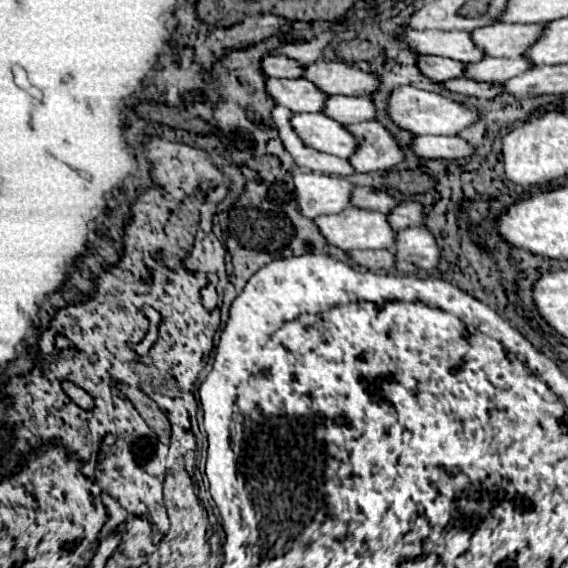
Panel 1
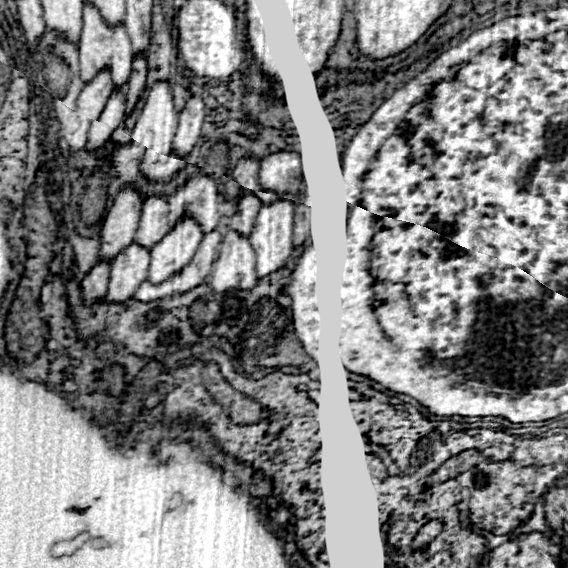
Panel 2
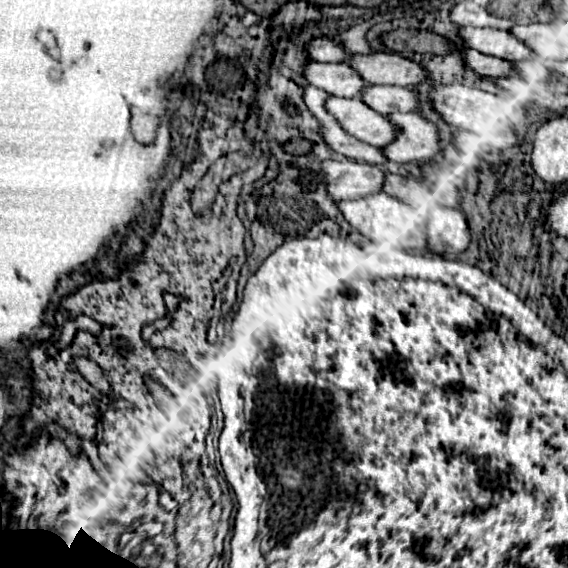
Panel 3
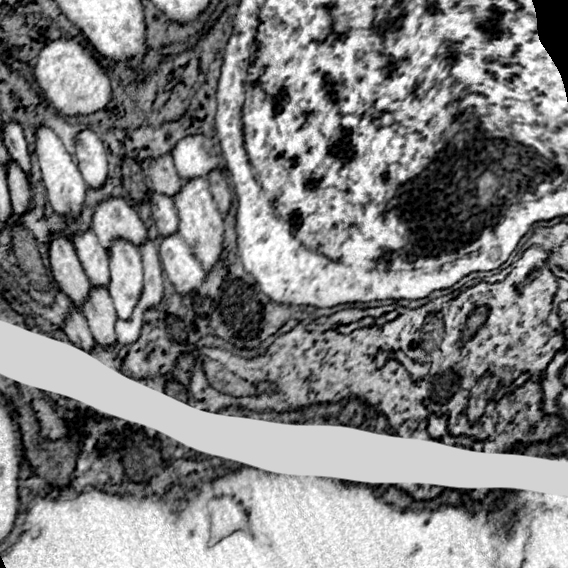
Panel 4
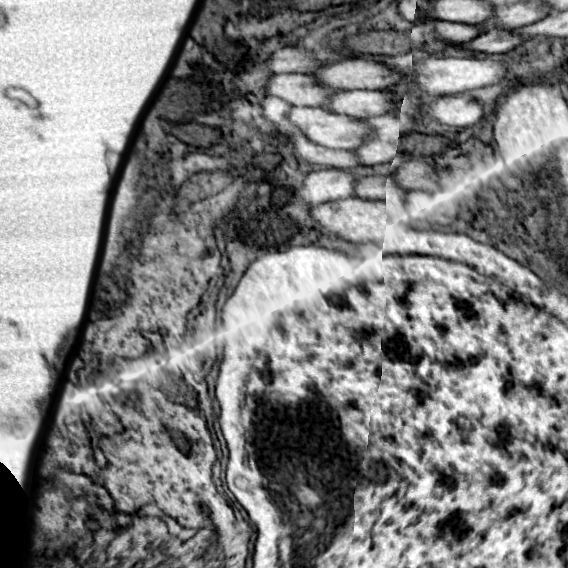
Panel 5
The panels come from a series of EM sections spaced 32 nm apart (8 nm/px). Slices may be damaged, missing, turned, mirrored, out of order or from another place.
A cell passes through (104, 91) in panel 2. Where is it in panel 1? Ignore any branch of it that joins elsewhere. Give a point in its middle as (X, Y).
(457, 45)

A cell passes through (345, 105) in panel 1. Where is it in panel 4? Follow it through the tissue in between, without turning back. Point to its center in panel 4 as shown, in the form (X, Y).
(95, 261)

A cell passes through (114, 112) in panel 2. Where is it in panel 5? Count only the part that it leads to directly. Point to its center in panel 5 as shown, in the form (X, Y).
(462, 33)

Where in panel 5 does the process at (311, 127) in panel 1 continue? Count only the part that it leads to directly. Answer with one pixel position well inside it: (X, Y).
(331, 130)

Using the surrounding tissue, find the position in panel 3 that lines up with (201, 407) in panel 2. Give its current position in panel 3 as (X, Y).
(200, 159)

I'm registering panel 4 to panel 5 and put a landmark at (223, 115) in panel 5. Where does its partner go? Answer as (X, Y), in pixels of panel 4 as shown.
(147, 375)

